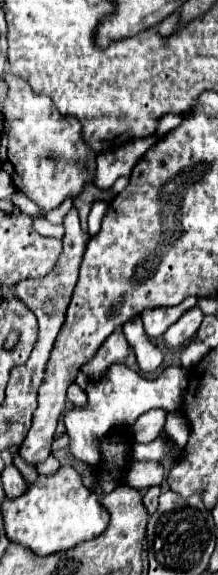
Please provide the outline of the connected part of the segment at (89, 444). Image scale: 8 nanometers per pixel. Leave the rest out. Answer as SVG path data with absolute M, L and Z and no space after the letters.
M113 364L99 382L89 382L89 404L85 408L73 408L65 414L65 428L69 436L71 454L87 466L97 466L101 460L99 444L103 436L119 428L129 428L143 412L151 408L163 408L167 412L179 410L185 388L187 370L183 368L165 368L157 380L145 380L125 364Z

